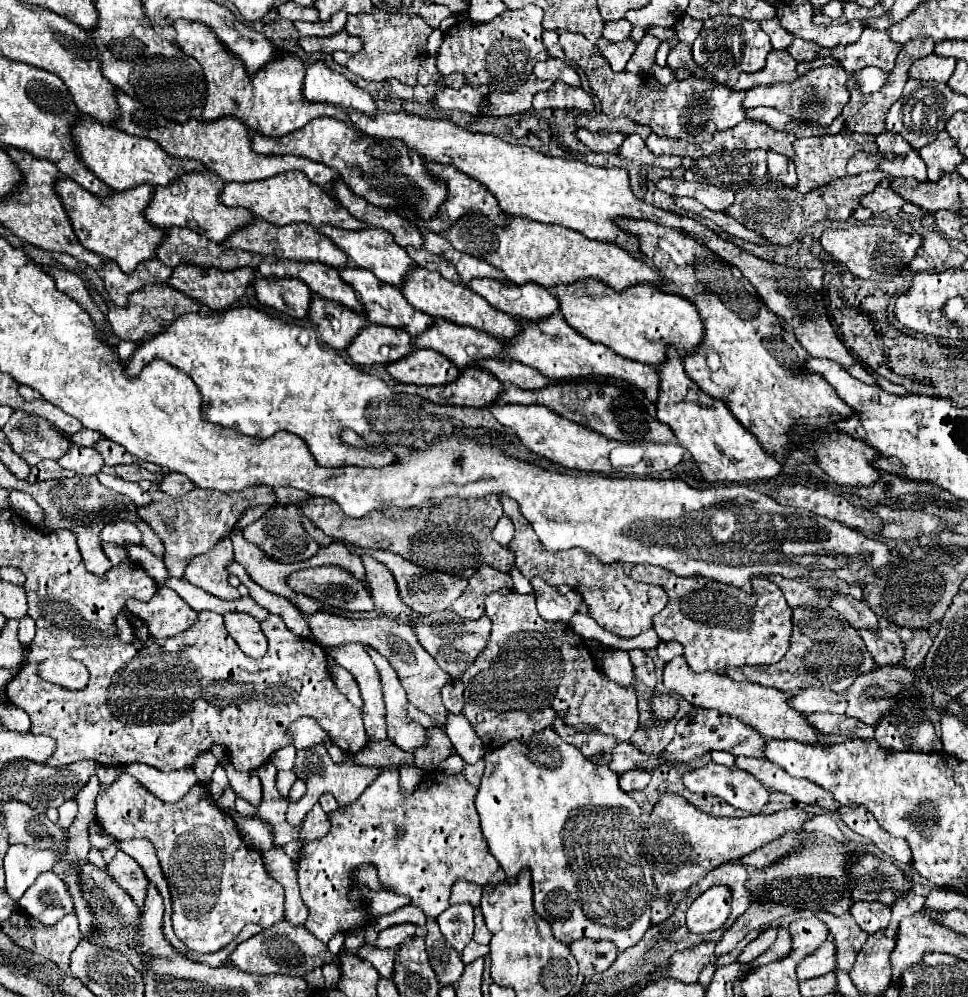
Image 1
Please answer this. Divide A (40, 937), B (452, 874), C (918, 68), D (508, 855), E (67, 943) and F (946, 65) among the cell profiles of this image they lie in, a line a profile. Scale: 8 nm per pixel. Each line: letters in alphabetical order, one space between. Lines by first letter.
A E
B
C F
D

